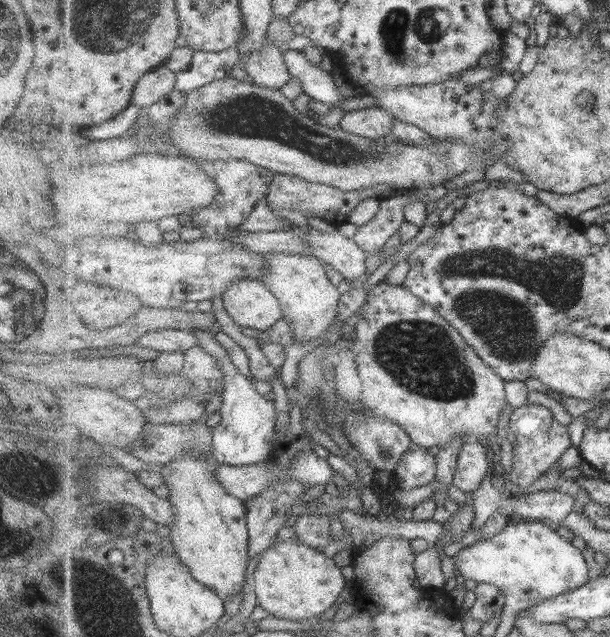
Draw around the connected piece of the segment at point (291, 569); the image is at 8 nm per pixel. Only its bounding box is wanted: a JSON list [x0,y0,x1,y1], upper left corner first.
[254,538,351,620]

